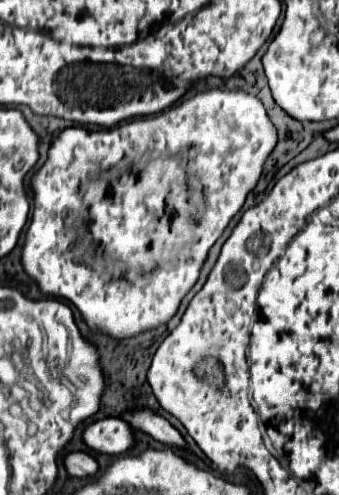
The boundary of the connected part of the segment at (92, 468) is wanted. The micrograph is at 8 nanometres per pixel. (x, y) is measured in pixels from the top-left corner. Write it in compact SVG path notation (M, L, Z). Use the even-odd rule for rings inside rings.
M83 451L67 453L63 457L63 465L65 465L67 473L75 475L75 477L89 477L89 475L97 473L97 461Z

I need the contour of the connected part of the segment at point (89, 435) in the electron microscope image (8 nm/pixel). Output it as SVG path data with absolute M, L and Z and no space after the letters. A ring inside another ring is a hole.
M107 417L101 421L95 421L83 429L81 435L83 443L95 451L117 455L125 453L133 447L133 433L131 427L117 417Z

